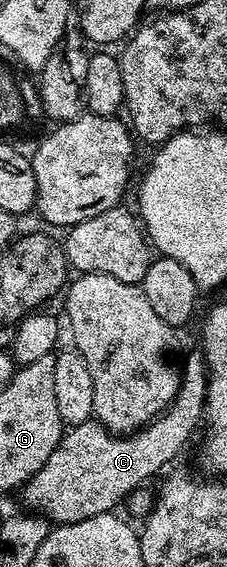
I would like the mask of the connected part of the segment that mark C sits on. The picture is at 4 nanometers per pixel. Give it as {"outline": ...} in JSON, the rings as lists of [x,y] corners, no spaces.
{"outline":[[[198,353],[187,358],[187,367],[181,370],[179,395],[170,406],[155,419],[154,422],[136,430],[134,434],[120,436],[112,434],[97,420],[82,422],[70,427],[59,439],[57,448],[49,452],[49,460],[41,464],[36,474],[21,488],[23,502],[28,511],[34,512],[47,519],[48,523],[64,526],[81,520],[89,520],[93,516],[110,514],[116,509],[119,501],[130,499],[136,490],[140,489],[158,470],[163,470],[183,450],[183,445],[191,438],[195,429],[200,429],[203,418],[203,405],[207,403],[207,364]]]}

